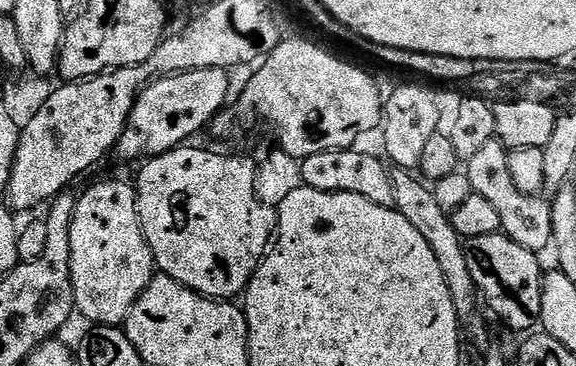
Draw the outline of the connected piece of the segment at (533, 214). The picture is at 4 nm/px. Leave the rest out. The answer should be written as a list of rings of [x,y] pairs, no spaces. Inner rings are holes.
[[[498,139],[486,142],[486,146],[482,146],[482,150],[474,154],[474,158],[466,161],[470,186],[475,195],[486,198],[486,202],[491,202],[494,210],[498,210],[498,222],[503,235],[509,236],[514,242],[518,242],[518,246],[526,250],[544,254],[547,248],[549,251],[553,247],[554,222],[551,203],[543,195],[527,196],[522,194],[522,190],[513,186],[508,153],[509,149],[505,148]]]

